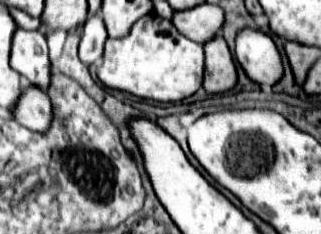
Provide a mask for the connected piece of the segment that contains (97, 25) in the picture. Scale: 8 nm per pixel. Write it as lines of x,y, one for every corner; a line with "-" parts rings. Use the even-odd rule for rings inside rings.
89,17
83,25
83,37
79,43
79,59
85,65
99,63
103,59
103,45
107,41
107,29
101,17

